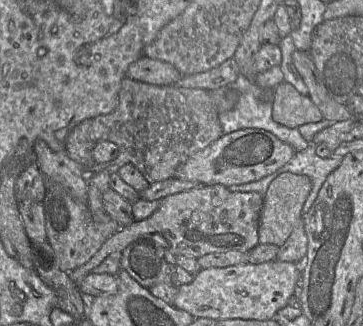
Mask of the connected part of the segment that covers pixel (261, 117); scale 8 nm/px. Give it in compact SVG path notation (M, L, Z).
M241 73L237 80L230 86L227 86L227 88L231 88L236 91L239 97L232 110L218 113L224 134L240 129L258 128L272 133L282 142L289 144L296 152L300 152L310 146L310 143L304 139L298 128L288 128L273 120L272 108L274 88L263 88L263 91L255 82L250 81Z

